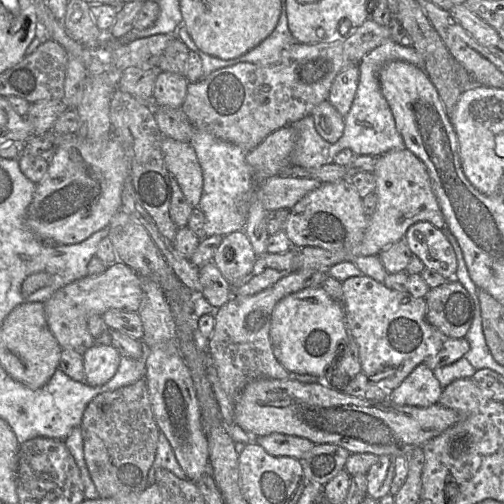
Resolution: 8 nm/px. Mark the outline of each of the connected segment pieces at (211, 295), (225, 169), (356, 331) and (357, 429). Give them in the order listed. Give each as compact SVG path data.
M213 261L199 268L201 295L212 306L219 308L232 297L232 289Z
M194 128L190 144L195 150L203 175L203 191L197 207L205 217L205 237L226 236L231 232L244 230L246 218L241 215L237 205L255 188L253 168L246 162L248 151Z
M366 275L350 277L341 284L345 322L358 346L361 371L379 387L393 390L418 364L438 353L446 338L427 321L425 298L389 289Z
M260 378L248 383L234 401L234 423L246 433L257 436L281 433L307 438L314 444L339 445L350 453L372 453L377 456L396 457L405 455L415 447L422 447L427 441L438 436L448 427L459 422L462 417L458 411L439 403L428 407L397 405L388 398L369 400L348 395L320 383L302 383L295 380Z

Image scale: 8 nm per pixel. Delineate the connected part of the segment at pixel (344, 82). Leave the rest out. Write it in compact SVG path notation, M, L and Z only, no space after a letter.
M350 65L335 77L327 100L345 117L349 112L359 81L359 65Z

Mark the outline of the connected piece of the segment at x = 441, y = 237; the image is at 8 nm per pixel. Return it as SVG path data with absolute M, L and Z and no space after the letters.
M419 221L408 228L404 240L413 255L417 256L425 267L440 273L447 280L455 280L453 278L458 266L457 257L453 246L440 229L428 221Z

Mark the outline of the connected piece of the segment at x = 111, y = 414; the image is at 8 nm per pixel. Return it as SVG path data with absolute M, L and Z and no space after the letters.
M145 378L94 397L84 410L80 429L85 463L100 498L126 496L147 488L148 472L154 463L160 430L153 415Z

